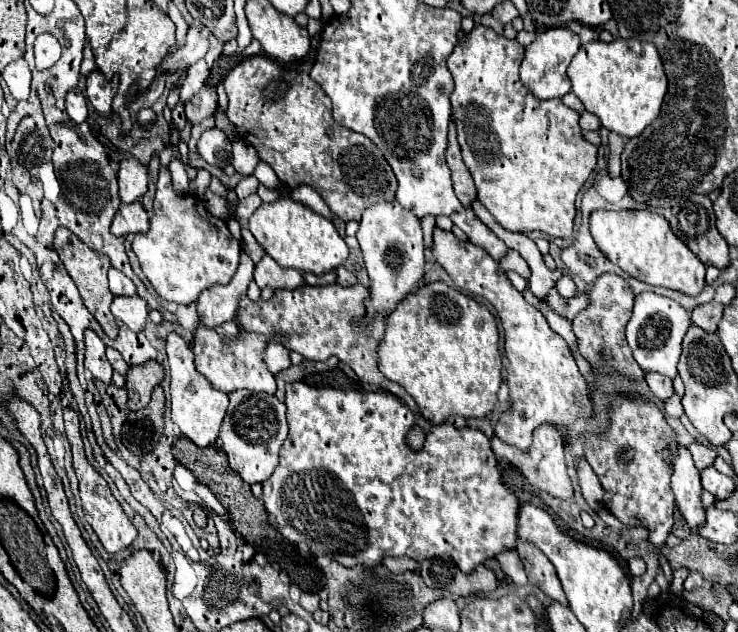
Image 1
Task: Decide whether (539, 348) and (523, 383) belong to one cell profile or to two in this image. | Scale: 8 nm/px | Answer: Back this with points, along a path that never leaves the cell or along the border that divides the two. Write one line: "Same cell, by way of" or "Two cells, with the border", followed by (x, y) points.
Same cell, by way of (541, 369)

